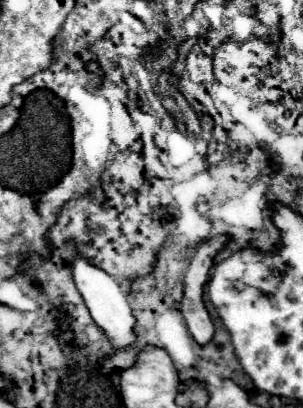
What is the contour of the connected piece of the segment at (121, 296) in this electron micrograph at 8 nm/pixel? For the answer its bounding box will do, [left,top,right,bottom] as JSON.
[70,257,136,351]

